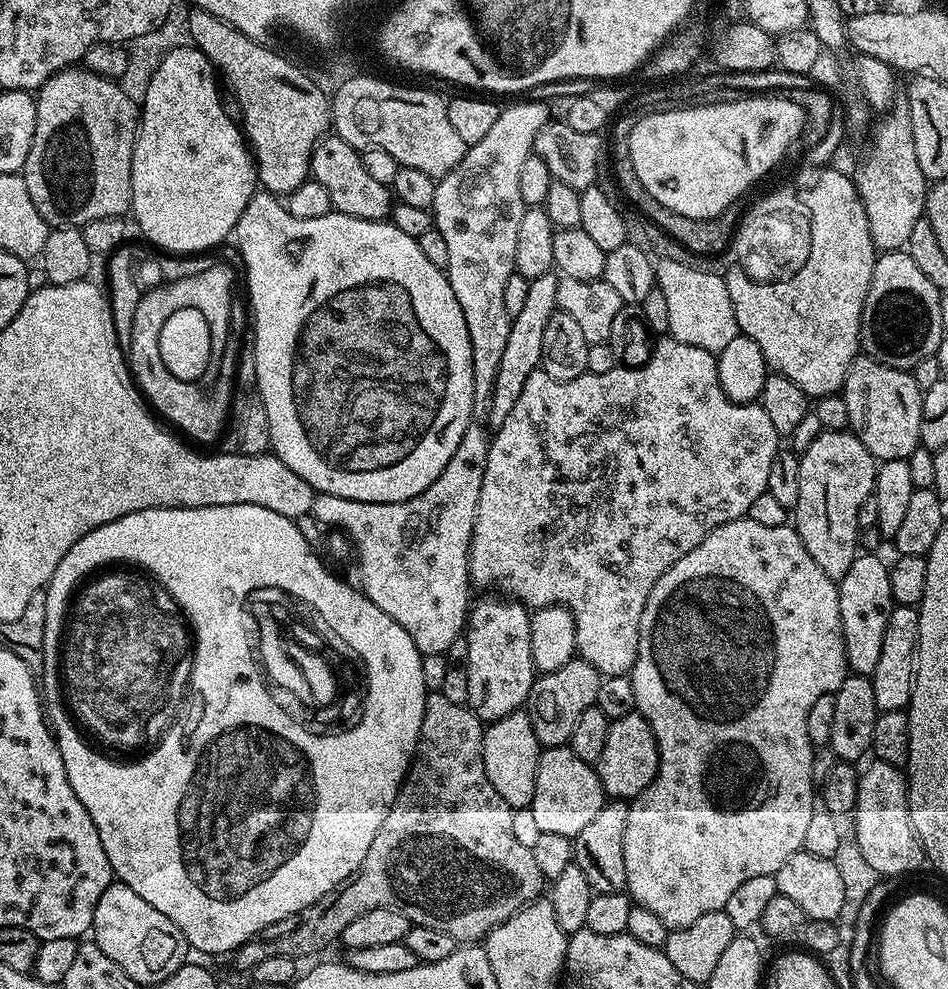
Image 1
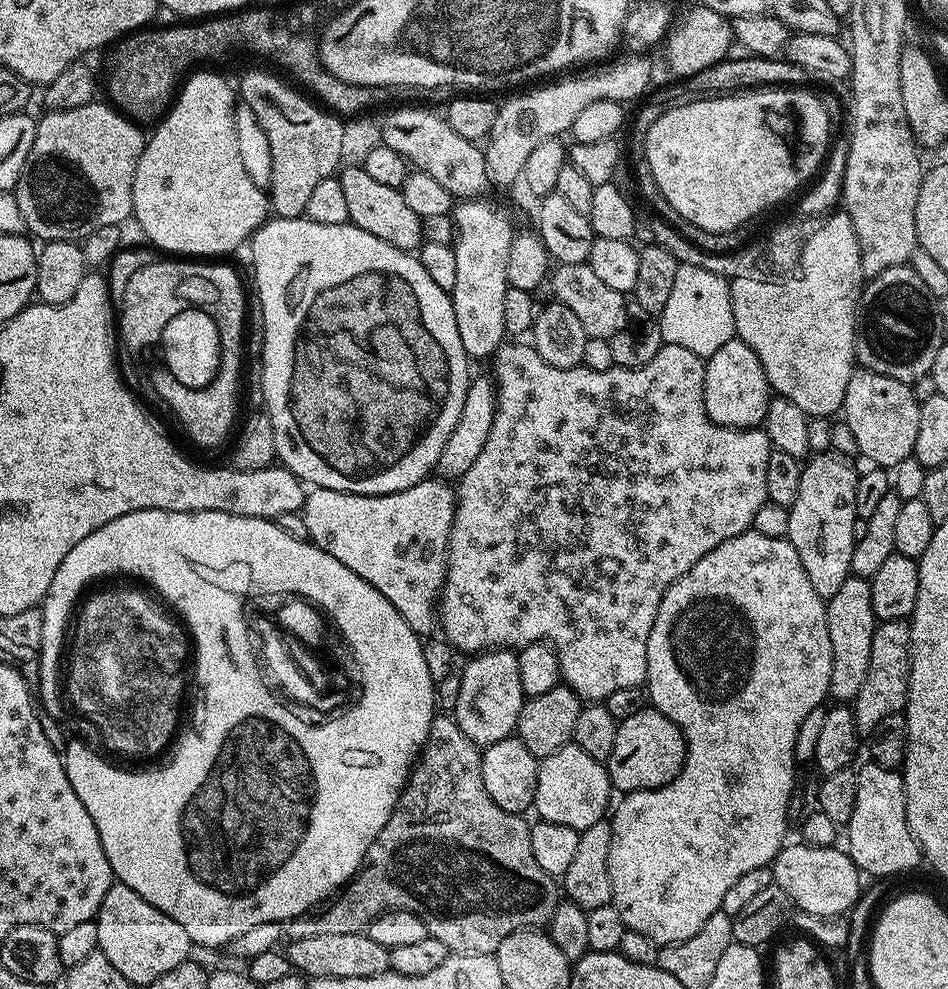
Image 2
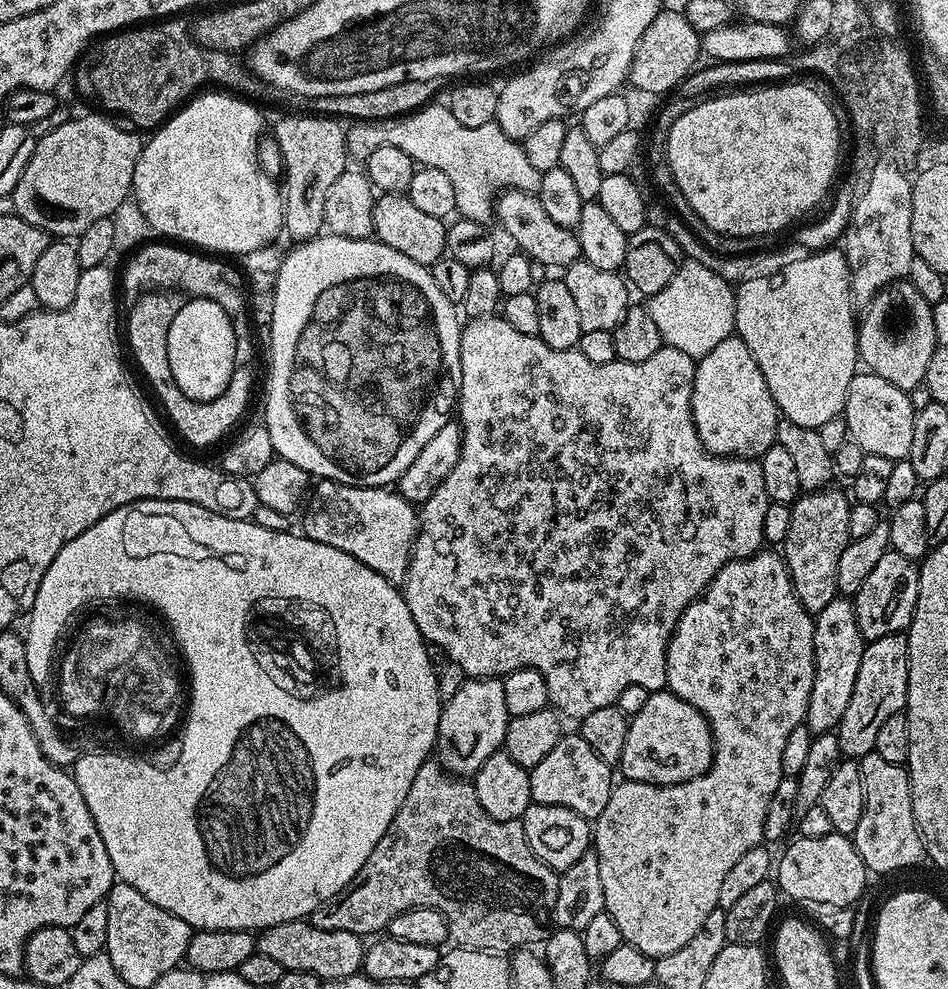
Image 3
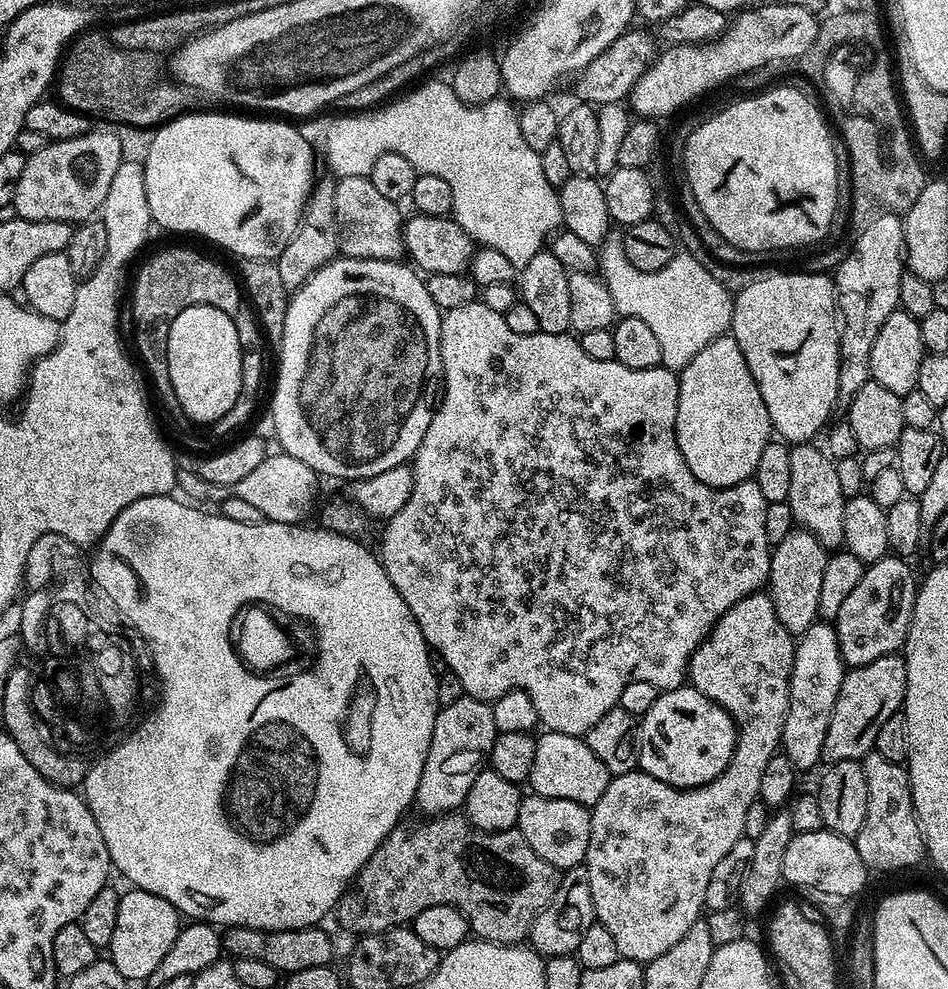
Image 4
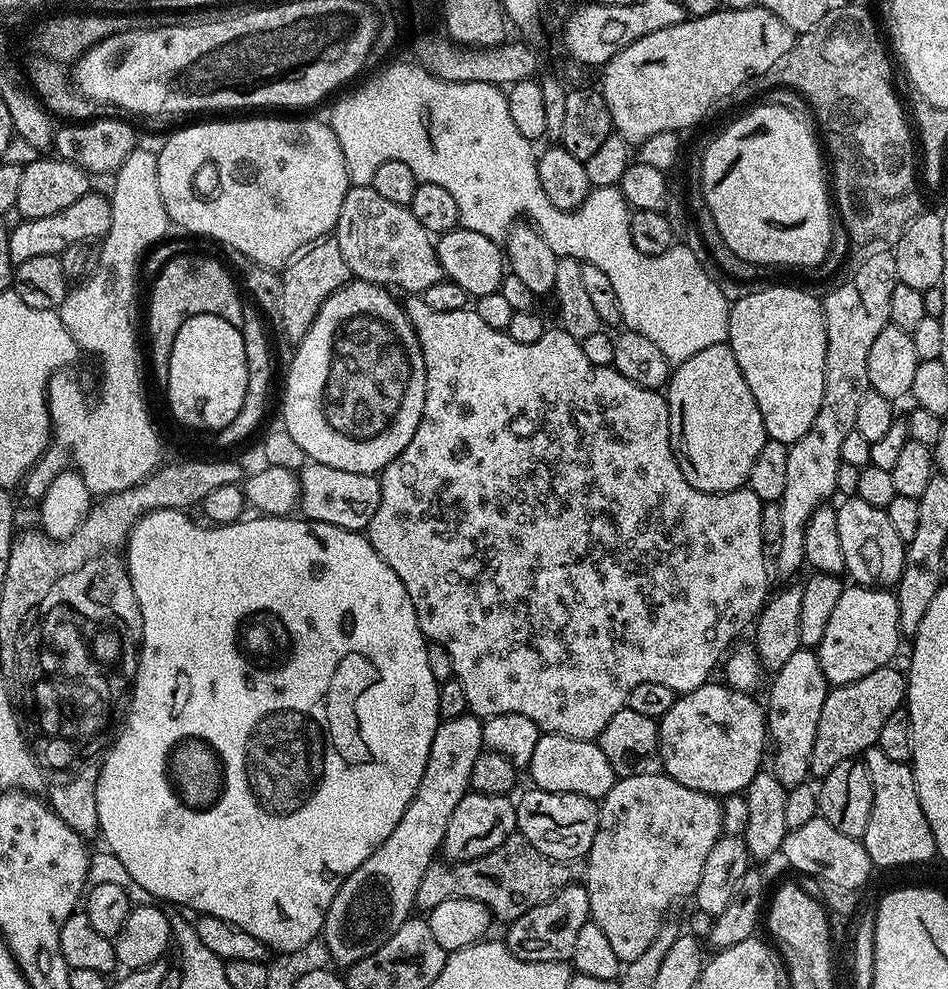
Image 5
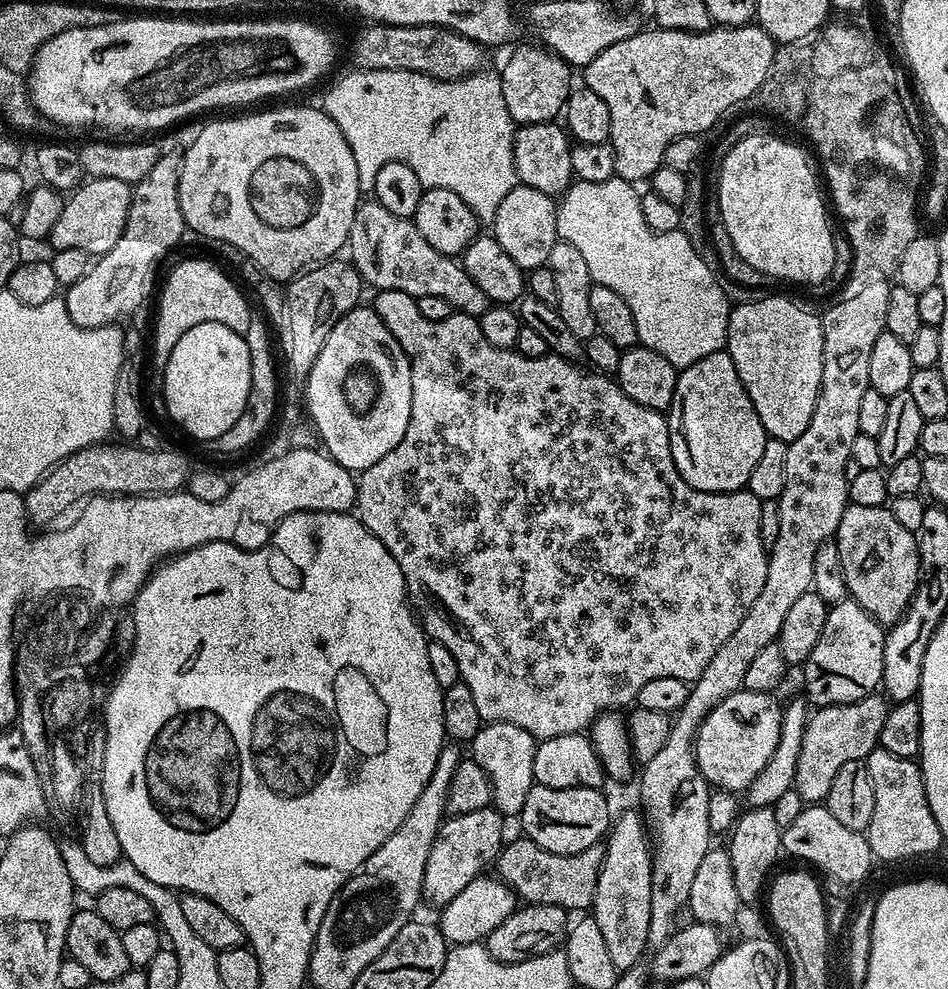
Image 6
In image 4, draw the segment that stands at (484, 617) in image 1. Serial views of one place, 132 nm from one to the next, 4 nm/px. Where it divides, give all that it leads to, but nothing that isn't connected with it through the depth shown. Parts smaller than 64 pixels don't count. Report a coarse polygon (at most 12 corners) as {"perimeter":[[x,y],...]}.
{"perimeter":[[463,695],[434,722],[415,807],[455,813],[485,767],[492,705]]}

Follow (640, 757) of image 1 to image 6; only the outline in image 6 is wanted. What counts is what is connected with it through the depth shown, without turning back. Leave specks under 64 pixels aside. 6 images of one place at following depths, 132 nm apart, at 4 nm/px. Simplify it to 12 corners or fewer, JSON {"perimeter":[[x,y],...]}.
{"perimeter":[[730,694],[696,735],[713,789],[743,793],[770,762],[784,709]]}

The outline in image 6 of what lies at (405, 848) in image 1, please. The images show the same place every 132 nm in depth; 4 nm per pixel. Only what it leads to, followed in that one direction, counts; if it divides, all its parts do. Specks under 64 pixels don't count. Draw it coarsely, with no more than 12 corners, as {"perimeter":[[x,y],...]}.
{"perimeter":[[509,839],[494,861],[524,904],[591,909],[603,843],[554,854]]}

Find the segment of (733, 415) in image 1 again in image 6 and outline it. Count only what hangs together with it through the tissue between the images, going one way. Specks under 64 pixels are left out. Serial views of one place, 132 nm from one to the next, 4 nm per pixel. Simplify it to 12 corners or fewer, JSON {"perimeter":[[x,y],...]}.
{"perimeter":[[370,306],[410,426],[355,511],[484,722],[697,680],[761,501],[477,317]]}

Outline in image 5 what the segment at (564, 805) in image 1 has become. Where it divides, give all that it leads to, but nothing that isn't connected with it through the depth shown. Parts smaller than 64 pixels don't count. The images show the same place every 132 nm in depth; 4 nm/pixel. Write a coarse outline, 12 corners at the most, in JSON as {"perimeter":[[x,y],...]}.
{"perimeter":[[541,735],[526,769],[597,802],[616,784],[596,740]]}

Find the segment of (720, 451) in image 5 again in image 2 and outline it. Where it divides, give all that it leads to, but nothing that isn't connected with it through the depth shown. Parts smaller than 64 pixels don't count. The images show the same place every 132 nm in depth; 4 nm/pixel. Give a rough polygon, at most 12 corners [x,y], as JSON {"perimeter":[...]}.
{"perimeter":[[734,338],[707,357],[704,405],[716,424],[763,425],[762,362]]}

